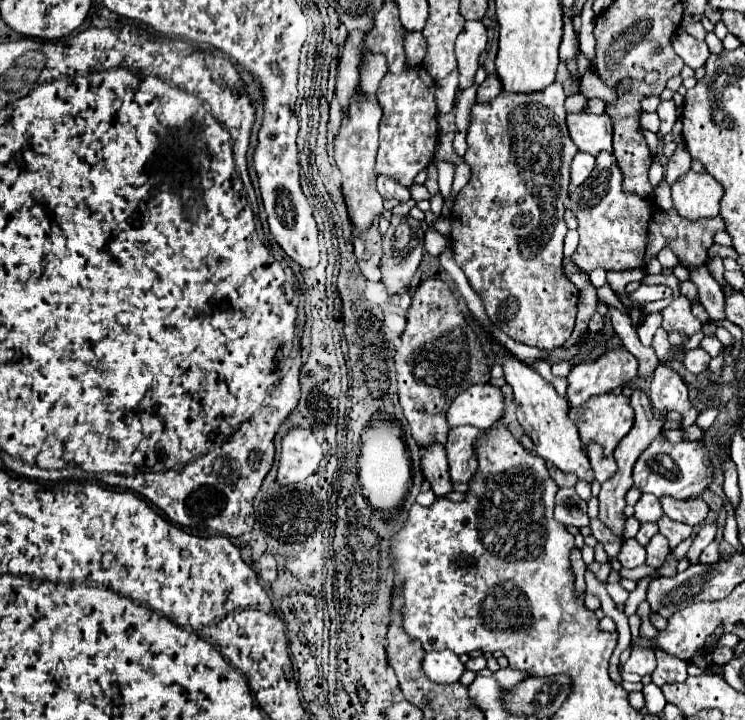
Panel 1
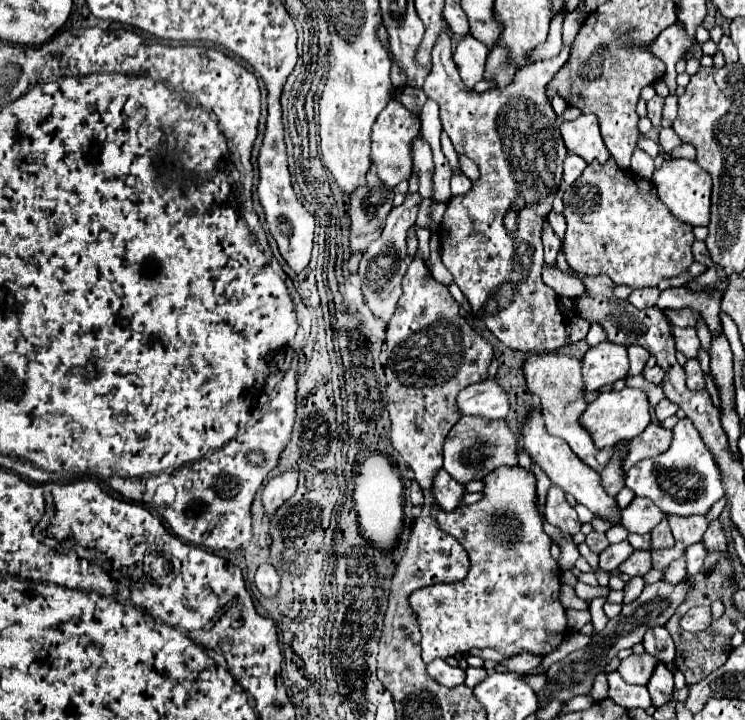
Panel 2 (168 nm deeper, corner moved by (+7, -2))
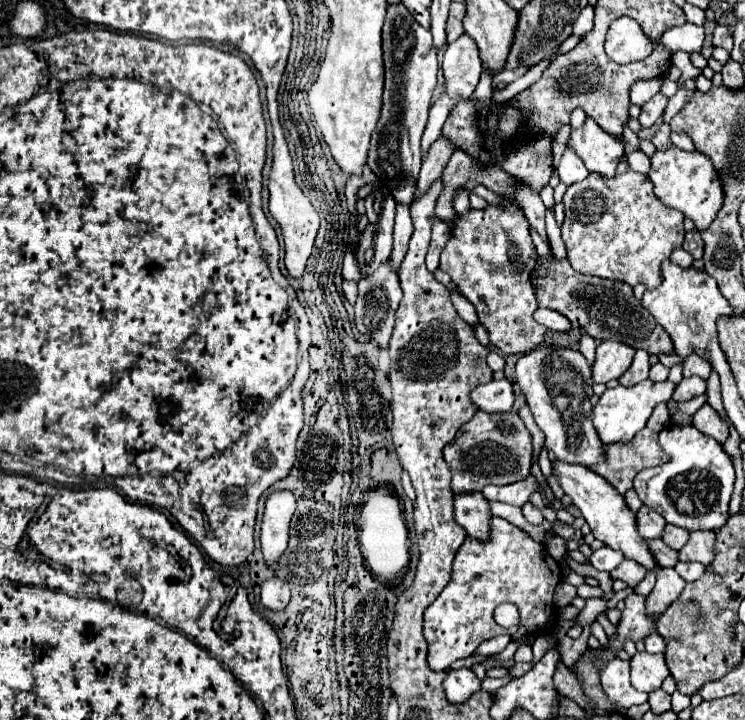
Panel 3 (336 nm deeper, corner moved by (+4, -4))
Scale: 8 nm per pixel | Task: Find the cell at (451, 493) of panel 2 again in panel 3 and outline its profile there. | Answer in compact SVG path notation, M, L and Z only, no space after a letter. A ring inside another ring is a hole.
M481 492L461 494L455 498L455 520L471 538L489 540L489 520L493 518L489 502Z

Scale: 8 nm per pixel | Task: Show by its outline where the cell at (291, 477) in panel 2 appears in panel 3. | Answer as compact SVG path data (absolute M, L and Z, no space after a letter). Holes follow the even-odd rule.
M281 490L273 492L267 498L263 526L261 526L261 550L265 556L265 564L275 568L281 554L287 548L289 540L289 522L295 512L295 498L291 492Z

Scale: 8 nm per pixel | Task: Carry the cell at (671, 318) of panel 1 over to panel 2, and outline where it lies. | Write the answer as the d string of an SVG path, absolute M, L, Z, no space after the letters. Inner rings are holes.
M670 322L674 340L676 340L676 350L684 352L686 358L696 358L698 356L698 348L700 348L700 340L696 336L694 328L678 328Z

